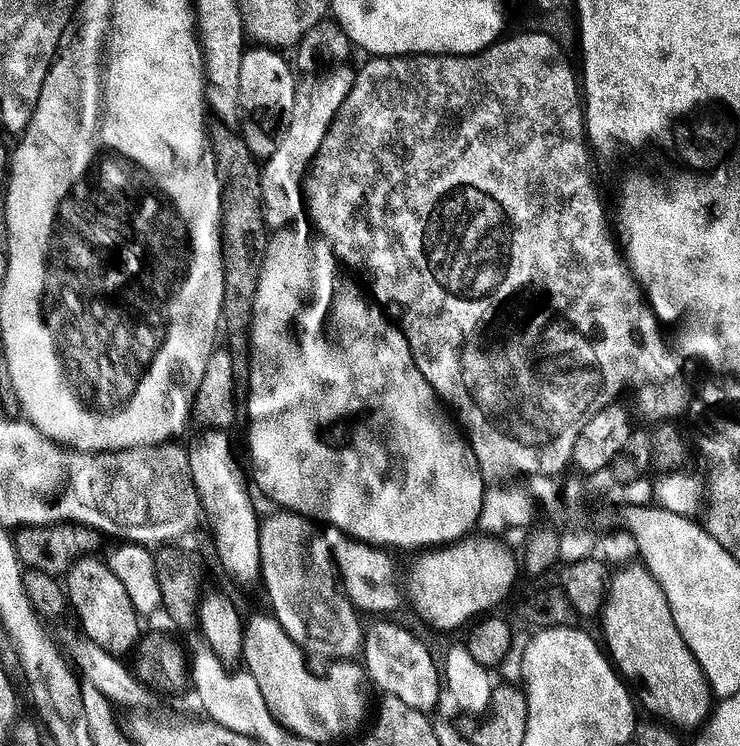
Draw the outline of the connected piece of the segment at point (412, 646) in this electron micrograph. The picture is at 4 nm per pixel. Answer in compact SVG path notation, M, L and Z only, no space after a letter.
M376 624L367 629L362 664L367 679L371 683L373 680L384 696L400 698L407 706L428 714L439 700L440 692L442 694L442 675L434 668L432 651L400 624Z

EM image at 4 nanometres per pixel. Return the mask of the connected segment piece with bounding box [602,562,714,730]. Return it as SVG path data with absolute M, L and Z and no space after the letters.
M633 562L617 572L611 577L602 613L607 655L653 717L680 730L699 729L714 707L712 687L674 622L666 590L643 563Z

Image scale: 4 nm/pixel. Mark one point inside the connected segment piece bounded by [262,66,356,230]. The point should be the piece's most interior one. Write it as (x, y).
(318, 101)

